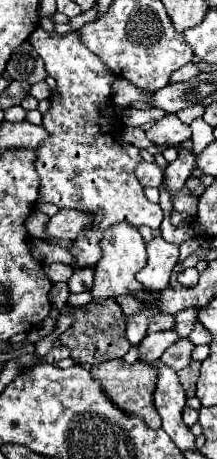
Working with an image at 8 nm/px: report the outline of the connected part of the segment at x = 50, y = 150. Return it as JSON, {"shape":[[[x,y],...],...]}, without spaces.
{"shape":[[[37,28],[31,34],[29,42],[43,58],[47,74],[57,80],[57,94],[51,98],[51,106],[43,114],[43,128],[47,130],[49,138],[47,138],[47,142],[41,142],[41,146],[37,148],[37,154],[35,154],[35,170],[41,178],[39,202],[49,202],[49,204],[55,204],[57,208],[83,210],[93,216],[91,228],[73,240],[71,254],[79,268],[95,266],[101,258],[99,242],[103,238],[103,232],[109,226],[115,226],[119,222],[129,222],[135,228],[149,226],[153,230],[157,230],[163,222],[163,210],[159,208],[159,204],[151,204],[145,198],[143,186],[139,184],[139,180],[135,176],[135,166],[141,162],[139,148],[125,142],[121,136],[121,128],[117,128],[117,124],[113,124],[113,120],[101,112],[101,106],[111,104],[111,84],[115,82],[115,74],[111,74],[111,70],[101,62],[101,58],[95,56],[83,44],[83,38],[79,34],[63,34],[61,36],[55,32],[47,34],[43,28]]]}

